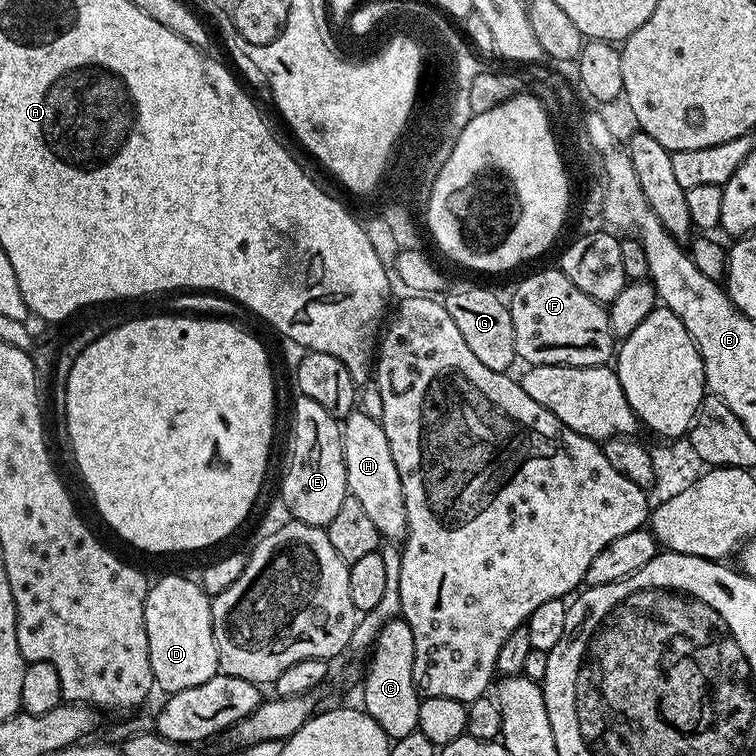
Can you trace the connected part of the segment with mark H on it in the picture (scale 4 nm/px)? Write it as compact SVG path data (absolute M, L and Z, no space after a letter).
M357 410L342 422L340 437L346 462L348 495L358 498L381 538L388 542L403 541L408 534L408 523L406 502L402 494L402 478L398 474L398 466L394 466L394 454L390 454L390 442L386 442L383 423Z

